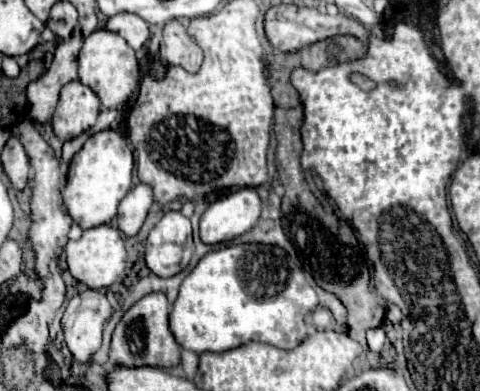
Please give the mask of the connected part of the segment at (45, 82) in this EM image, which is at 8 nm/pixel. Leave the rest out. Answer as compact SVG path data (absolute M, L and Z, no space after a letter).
M75 27L73 35L57 45L53 63L45 71L45 75L41 75L27 87L29 115L35 121L47 123L53 117L63 85L77 79L77 53L81 45L83 45L83 35L81 29Z

